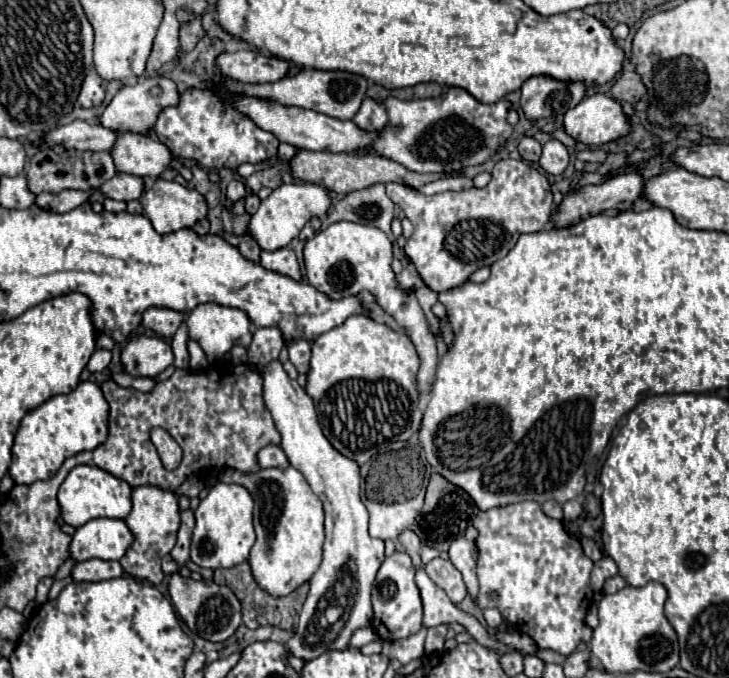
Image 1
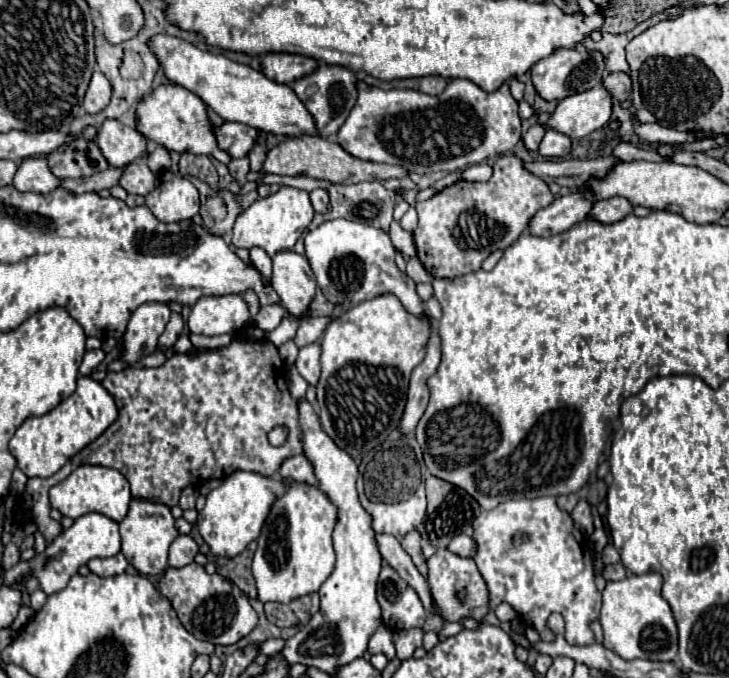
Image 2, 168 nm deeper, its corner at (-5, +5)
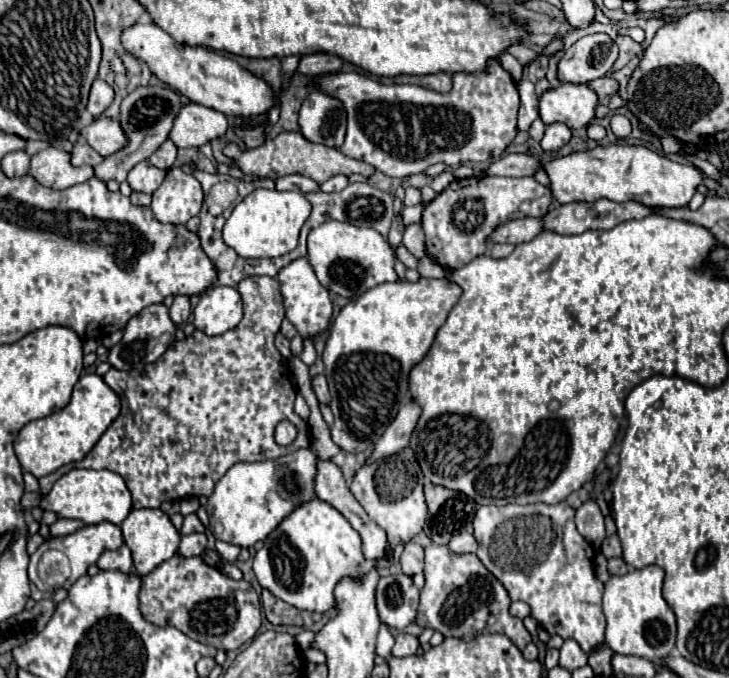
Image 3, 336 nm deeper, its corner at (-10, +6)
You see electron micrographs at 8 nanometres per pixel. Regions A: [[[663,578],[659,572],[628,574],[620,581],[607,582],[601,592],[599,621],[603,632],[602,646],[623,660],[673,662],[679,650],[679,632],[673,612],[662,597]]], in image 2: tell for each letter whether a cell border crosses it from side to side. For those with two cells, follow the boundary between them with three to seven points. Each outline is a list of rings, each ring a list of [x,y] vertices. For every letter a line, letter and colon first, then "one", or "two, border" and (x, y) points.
A: one

